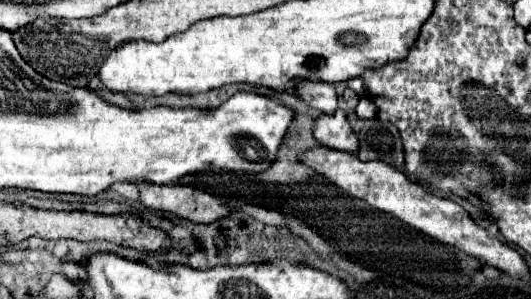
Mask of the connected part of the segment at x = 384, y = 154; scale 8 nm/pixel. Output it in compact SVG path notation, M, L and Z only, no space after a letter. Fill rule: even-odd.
M349 115L349 123L353 133L359 139L361 161L383 161L393 167L403 165L403 147L401 137L397 135L397 127L391 123L381 123L379 119L359 119L357 115Z

